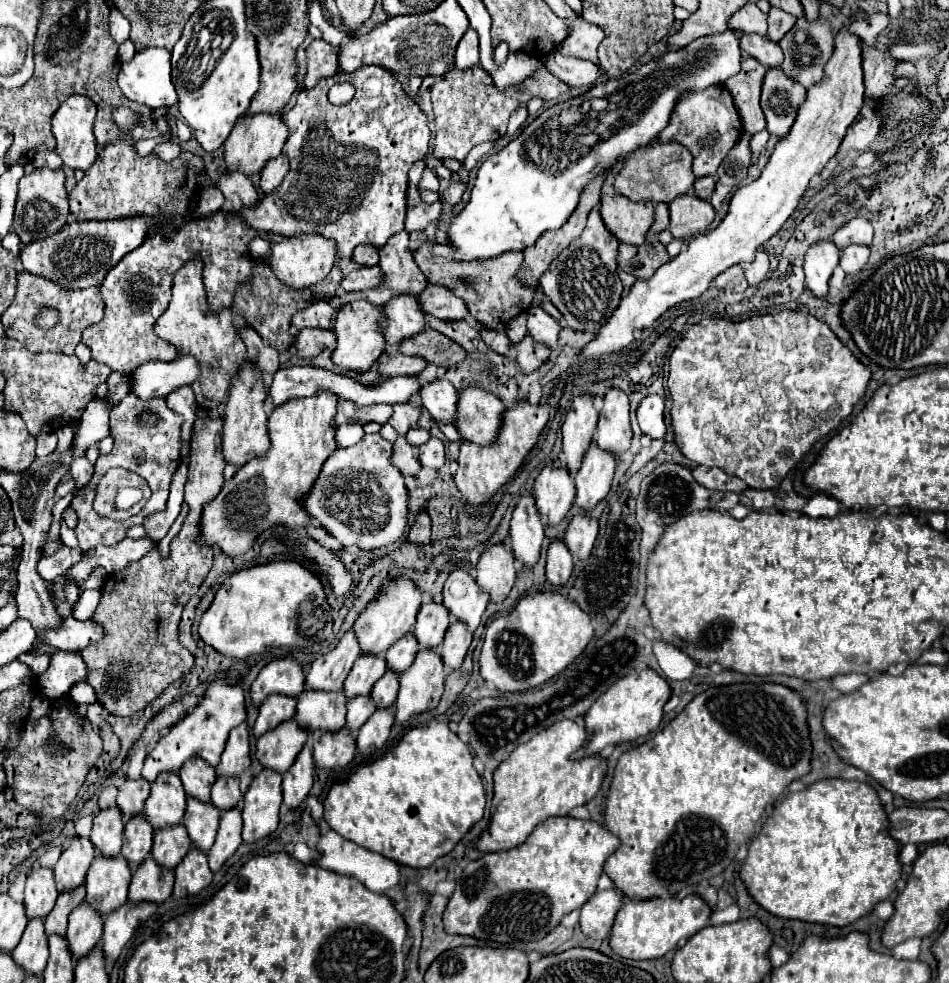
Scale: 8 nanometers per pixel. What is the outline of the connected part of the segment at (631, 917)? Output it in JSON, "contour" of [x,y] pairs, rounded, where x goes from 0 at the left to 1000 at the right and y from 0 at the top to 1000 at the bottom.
{"contour":[[[725,909],[719,916],[708,911],[708,914],[674,916],[670,920],[660,918],[660,922],[655,922],[653,928],[649,930],[643,962],[649,970],[666,977],[698,975],[706,966],[712,966],[717,958],[723,958],[742,942],[748,942],[750,928],[752,926],[746,922],[746,918],[736,909]]]}

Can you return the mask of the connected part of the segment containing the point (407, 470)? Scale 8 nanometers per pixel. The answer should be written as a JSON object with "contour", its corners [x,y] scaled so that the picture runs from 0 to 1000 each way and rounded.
{"contour":[[[419,444],[419,448],[415,450],[415,464],[413,464],[413,470],[421,476],[421,480],[426,484],[438,484],[443,478],[445,478],[445,472],[440,468],[440,462],[438,462],[438,456],[432,454],[426,444]]]}

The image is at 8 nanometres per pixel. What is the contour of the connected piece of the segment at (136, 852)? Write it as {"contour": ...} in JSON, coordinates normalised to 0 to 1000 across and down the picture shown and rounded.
{"contour":[[[145,828],[139,832],[139,836],[133,838],[131,842],[131,861],[129,861],[129,871],[137,879],[137,883],[145,883],[160,867],[160,852],[162,852],[162,842],[156,840],[152,828]]]}

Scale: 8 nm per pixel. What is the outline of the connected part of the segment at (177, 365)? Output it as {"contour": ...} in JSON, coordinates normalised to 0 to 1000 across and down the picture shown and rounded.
{"contour":[[[188,362],[181,368],[156,368],[139,380],[139,399],[148,405],[175,403],[190,393],[200,393],[211,385],[211,368],[202,362]]]}

